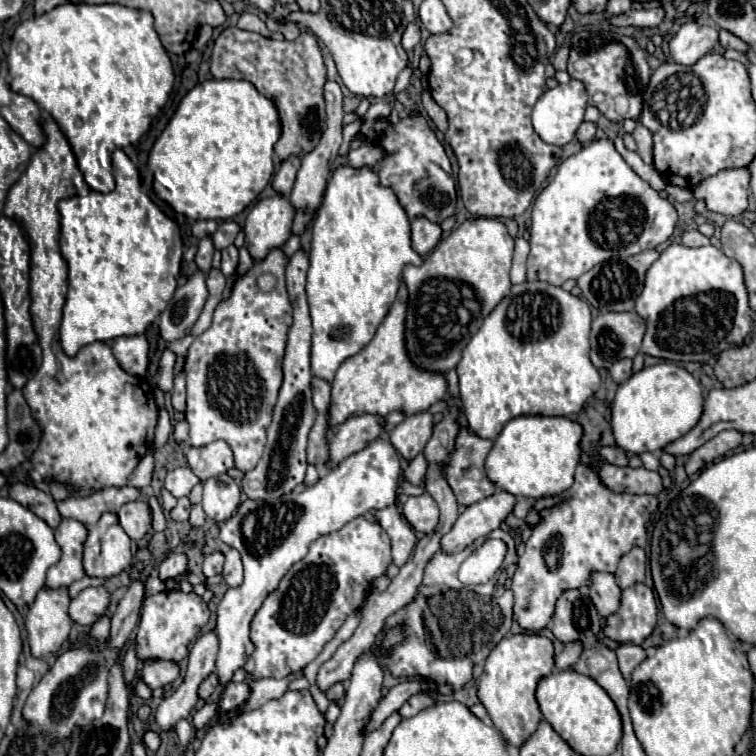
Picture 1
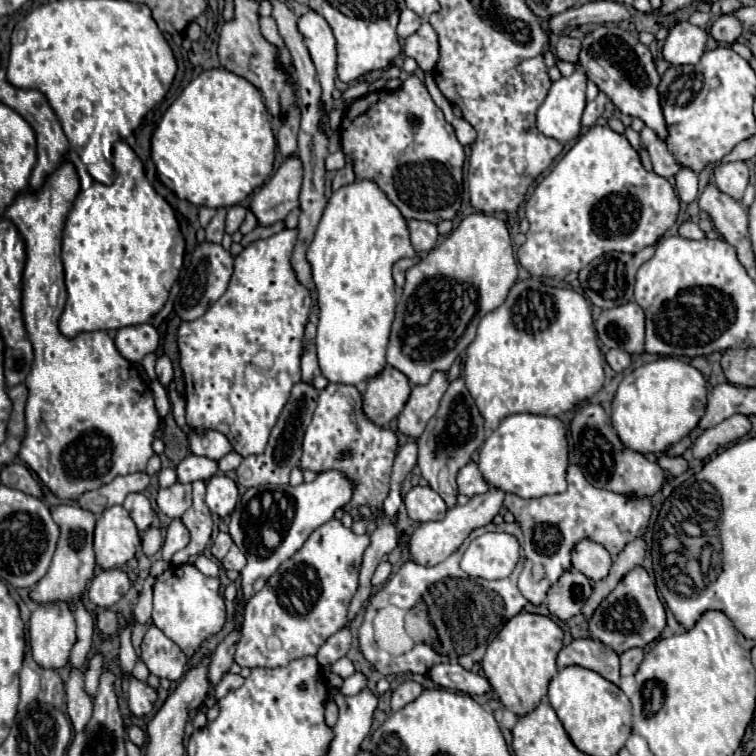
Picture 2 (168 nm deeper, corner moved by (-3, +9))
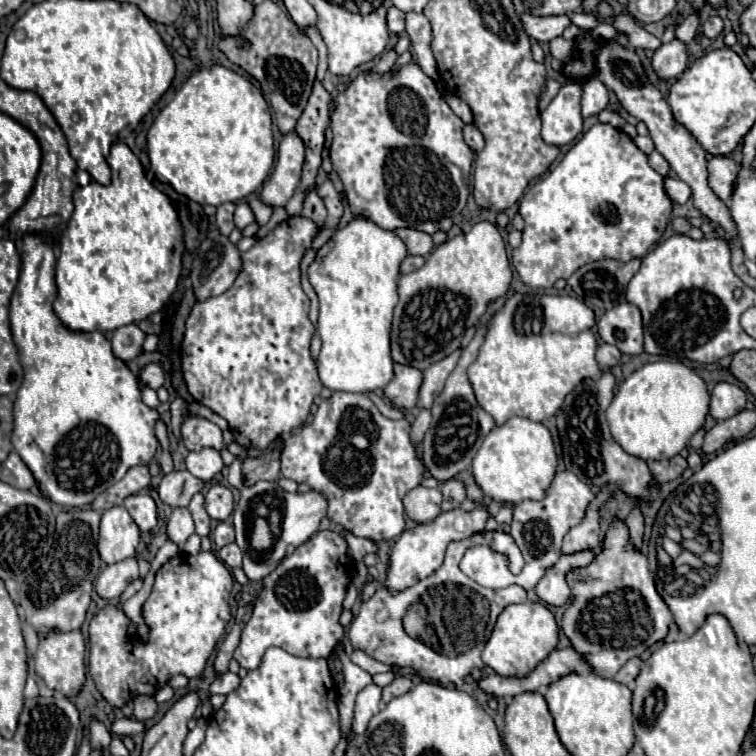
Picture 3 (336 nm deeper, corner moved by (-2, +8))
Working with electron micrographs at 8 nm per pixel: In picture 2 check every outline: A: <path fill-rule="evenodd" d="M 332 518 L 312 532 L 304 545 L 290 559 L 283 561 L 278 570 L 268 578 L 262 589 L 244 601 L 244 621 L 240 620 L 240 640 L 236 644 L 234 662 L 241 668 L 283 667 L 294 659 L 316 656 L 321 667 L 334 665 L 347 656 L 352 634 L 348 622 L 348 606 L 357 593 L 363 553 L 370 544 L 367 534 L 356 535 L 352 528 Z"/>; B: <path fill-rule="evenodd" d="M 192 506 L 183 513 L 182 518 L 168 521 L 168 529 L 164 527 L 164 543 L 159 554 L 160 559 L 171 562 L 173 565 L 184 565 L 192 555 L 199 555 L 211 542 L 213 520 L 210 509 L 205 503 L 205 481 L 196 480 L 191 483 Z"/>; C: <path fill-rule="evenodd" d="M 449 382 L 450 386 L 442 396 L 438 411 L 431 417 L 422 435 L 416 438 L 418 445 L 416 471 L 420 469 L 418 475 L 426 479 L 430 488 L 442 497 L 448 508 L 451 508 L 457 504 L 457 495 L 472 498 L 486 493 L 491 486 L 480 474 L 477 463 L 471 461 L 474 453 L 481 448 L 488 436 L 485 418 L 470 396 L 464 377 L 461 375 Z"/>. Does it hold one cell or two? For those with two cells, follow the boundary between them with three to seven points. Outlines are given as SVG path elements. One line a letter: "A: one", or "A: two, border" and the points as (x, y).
A: two, border (348, 626), (337, 630), (331, 635), (316, 650), (316, 655)
B: two, border (181, 518), (190, 538), (187, 544), (171, 557), (171, 562)
C: two, border (471, 461), (457, 472), (456, 490), (458, 494)

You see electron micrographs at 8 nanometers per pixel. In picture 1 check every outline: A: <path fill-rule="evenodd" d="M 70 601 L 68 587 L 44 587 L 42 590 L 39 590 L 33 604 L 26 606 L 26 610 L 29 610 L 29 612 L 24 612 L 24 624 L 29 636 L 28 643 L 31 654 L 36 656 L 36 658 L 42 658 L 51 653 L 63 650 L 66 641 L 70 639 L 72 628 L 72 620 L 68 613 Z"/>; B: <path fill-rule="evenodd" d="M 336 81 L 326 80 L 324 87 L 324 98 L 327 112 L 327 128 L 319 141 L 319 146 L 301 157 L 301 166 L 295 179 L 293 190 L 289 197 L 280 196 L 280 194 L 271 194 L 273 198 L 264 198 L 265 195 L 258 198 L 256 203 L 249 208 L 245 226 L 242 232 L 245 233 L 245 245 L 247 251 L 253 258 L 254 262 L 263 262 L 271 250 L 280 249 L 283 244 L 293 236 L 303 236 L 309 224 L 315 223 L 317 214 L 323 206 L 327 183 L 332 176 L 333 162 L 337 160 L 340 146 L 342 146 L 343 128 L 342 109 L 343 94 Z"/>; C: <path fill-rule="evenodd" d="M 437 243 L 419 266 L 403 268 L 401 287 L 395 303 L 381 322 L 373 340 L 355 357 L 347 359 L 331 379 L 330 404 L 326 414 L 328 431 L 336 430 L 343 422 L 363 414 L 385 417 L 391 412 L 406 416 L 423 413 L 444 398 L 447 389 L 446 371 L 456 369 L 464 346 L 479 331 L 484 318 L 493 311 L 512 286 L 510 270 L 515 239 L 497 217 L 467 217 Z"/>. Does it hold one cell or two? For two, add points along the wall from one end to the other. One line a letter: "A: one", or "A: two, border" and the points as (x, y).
A: one
B: two, border (288, 197), (293, 211), (290, 228), (292, 234)
C: two, border (402, 282), (407, 288), (405, 316), (406, 351), (410, 358), (419, 366), (443, 373)

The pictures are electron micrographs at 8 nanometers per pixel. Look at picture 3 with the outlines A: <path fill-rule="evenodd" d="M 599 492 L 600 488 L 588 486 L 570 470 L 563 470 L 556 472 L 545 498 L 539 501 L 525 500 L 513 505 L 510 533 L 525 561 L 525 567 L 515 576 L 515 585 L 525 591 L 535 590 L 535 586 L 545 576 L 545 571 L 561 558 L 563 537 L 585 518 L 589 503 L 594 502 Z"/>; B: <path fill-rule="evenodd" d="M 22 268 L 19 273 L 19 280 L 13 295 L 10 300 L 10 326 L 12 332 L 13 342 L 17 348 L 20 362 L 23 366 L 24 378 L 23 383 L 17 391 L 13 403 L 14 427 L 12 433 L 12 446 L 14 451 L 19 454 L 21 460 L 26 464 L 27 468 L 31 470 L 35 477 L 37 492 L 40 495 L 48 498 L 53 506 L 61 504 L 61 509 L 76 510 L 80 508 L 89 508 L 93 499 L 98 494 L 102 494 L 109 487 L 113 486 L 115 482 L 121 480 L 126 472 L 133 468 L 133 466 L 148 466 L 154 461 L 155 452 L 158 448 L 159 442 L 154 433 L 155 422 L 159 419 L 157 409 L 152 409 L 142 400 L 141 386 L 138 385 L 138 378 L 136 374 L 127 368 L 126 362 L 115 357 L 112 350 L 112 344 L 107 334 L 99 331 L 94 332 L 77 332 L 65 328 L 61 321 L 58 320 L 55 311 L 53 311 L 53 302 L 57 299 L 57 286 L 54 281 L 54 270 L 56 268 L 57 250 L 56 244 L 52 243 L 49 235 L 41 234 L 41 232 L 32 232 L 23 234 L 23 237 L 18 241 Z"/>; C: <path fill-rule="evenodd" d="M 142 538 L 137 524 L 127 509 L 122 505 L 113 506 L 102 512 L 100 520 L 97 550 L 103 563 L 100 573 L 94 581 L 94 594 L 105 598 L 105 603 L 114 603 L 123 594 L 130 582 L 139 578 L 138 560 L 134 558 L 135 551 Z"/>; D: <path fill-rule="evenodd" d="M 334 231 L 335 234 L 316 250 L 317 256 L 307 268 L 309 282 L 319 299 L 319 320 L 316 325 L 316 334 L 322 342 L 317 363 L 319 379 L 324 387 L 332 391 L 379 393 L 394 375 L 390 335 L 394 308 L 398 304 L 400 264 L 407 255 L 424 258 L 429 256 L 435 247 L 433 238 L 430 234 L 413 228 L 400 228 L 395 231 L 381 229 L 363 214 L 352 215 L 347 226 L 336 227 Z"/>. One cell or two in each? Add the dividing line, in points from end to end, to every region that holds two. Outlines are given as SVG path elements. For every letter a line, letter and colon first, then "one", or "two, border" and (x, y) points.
A: one
B: one
C: two, border (133, 557), (127, 557), (103, 566)
D: two, border (394, 231), (404, 243), (408, 254)

